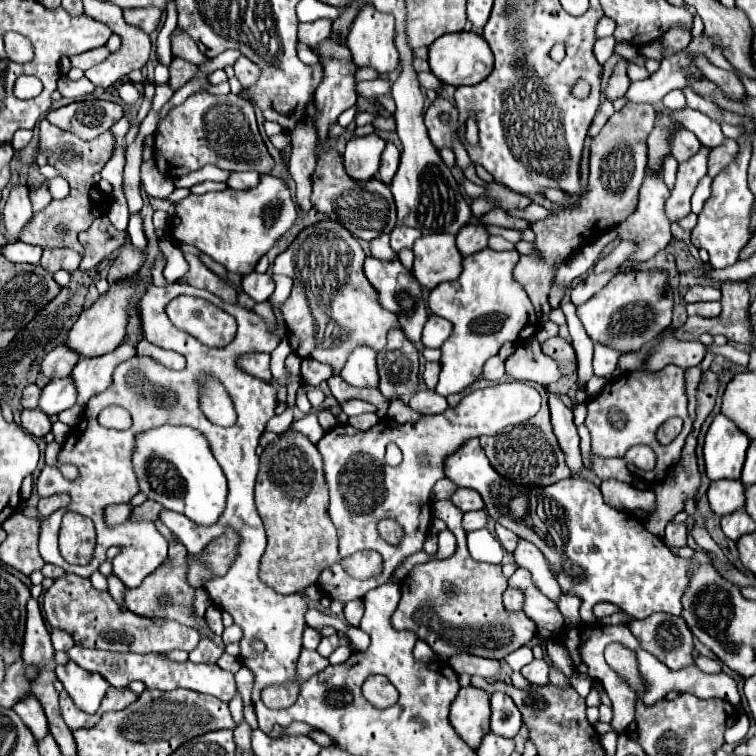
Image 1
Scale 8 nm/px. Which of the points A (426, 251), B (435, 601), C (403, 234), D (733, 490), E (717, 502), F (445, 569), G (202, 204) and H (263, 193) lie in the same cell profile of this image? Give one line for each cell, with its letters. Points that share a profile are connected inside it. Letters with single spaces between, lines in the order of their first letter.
A
B F
C
D E
G H

